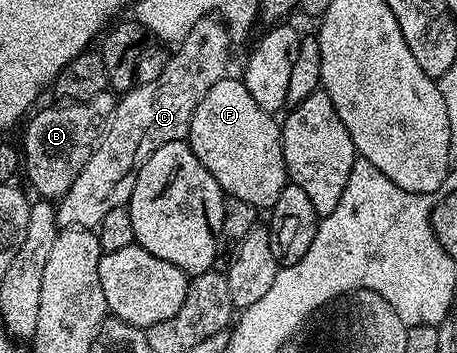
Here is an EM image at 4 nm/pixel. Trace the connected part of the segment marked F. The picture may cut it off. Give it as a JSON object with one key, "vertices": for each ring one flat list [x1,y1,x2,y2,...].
{"vertices":[[227,76,216,80,216,84,208,88,204,100,200,100,200,104,196,104,192,111,188,141,196,160,200,160,200,164,204,164,208,172,212,172,214,179,222,185,229,197,244,200,256,208,269,208,276,204,276,196,280,196,280,192,288,184,279,119,264,112,264,108,260,108,260,104,252,100,252,92,248,92,241,77]]}

